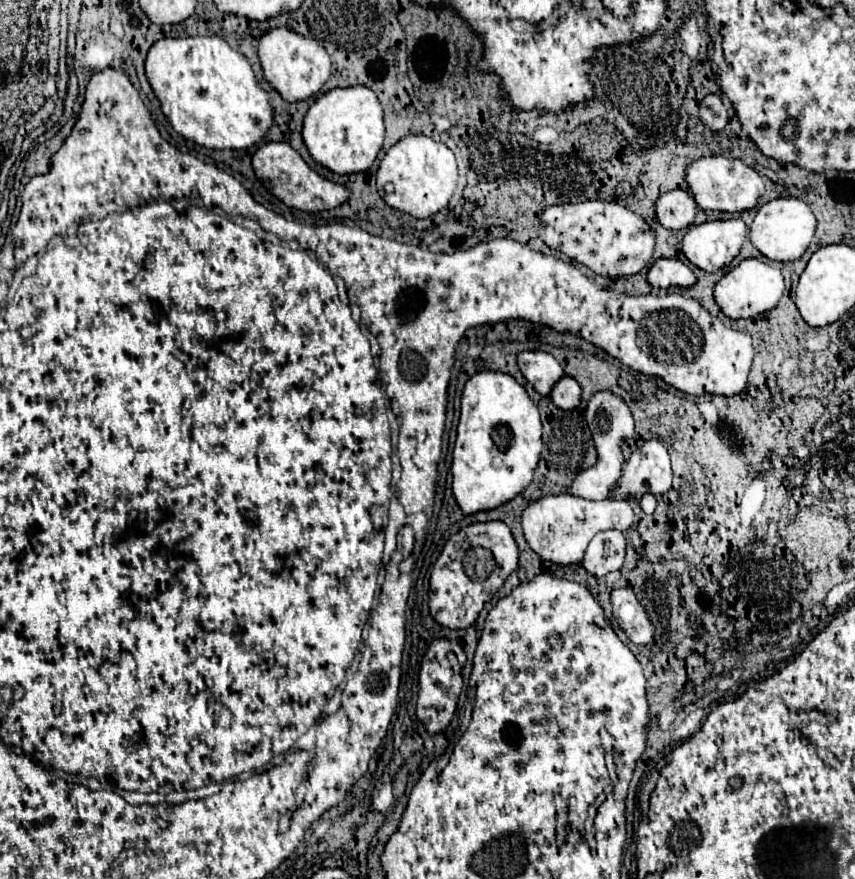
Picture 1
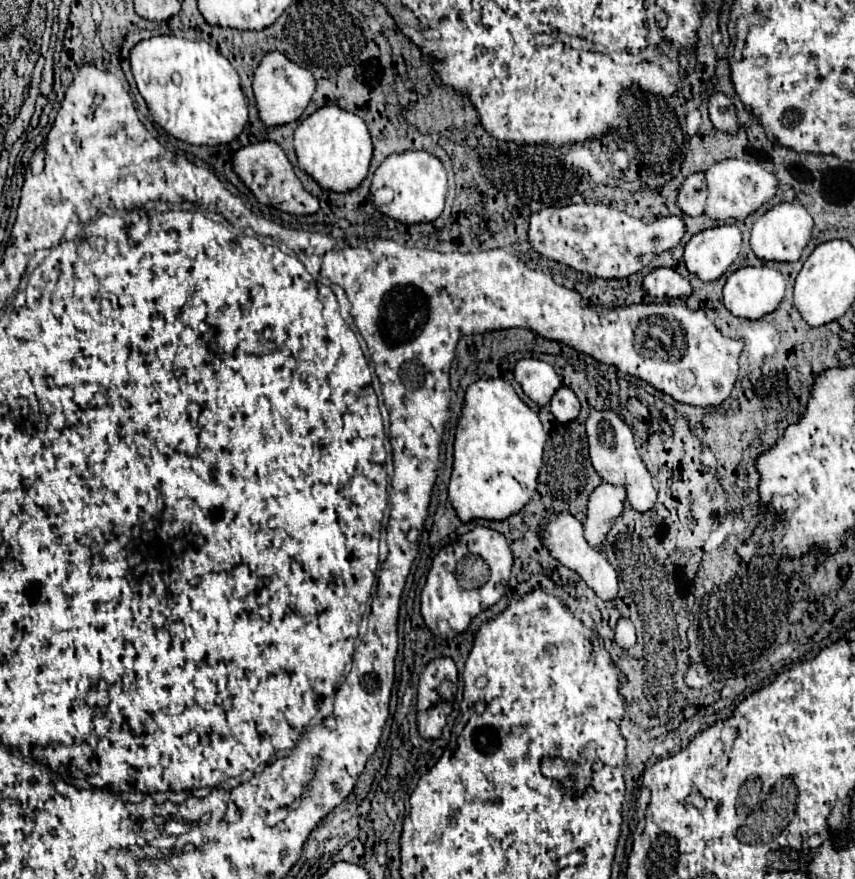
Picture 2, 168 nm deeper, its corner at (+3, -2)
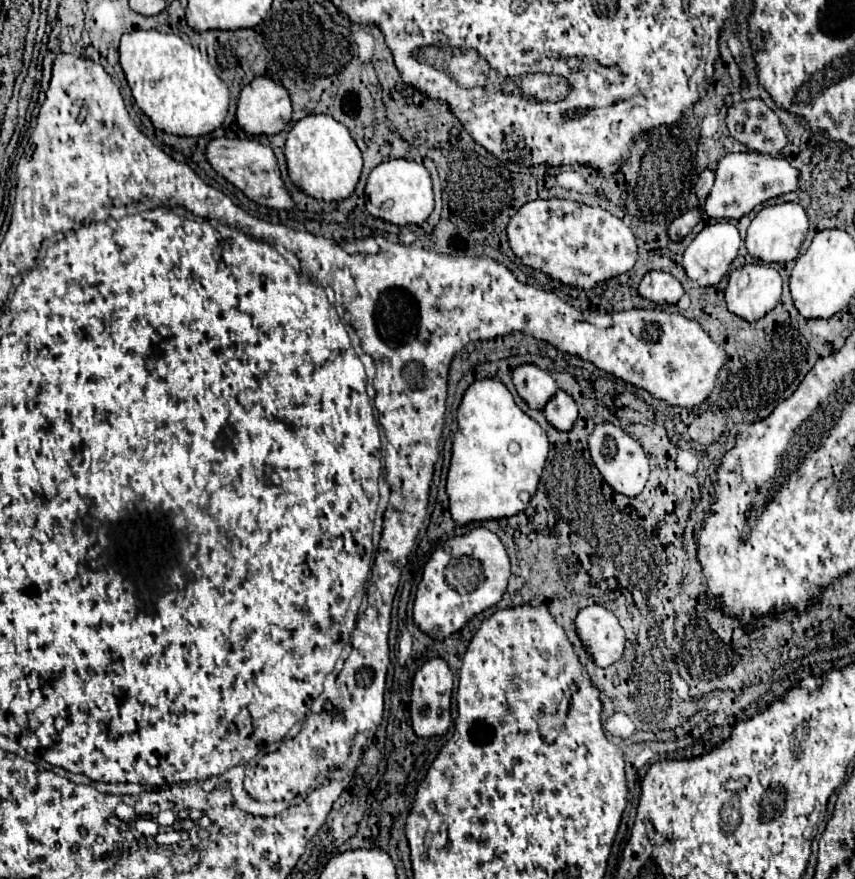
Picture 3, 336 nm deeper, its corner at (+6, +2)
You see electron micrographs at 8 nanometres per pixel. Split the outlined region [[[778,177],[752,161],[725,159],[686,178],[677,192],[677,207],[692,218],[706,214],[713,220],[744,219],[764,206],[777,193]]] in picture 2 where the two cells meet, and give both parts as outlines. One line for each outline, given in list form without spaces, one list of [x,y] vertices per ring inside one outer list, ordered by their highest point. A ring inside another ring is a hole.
[[[725,159],[703,171],[707,189],[704,214],[713,220],[744,219],[764,206],[777,193],[778,177],[752,161]]]
[[[703,172],[686,178],[677,192],[677,207],[682,214],[692,218],[702,217],[707,200],[707,189]]]

